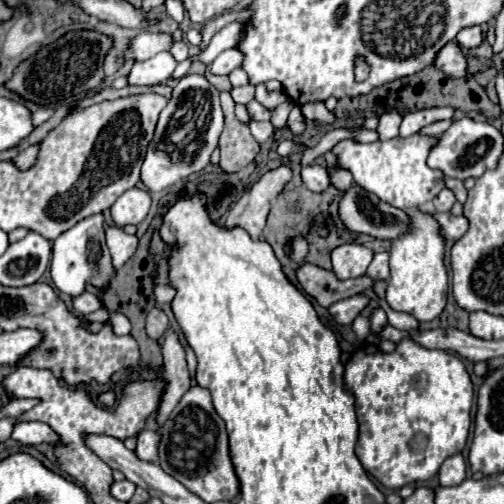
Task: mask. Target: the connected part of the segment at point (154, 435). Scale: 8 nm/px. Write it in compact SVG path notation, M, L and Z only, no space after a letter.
M144 429L138 435L138 447L136 447L136 455L142 461L158 461L158 443L160 443L160 431L148 431Z

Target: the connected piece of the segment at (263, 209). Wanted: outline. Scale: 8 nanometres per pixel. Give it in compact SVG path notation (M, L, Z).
M280 165L274 171L268 171L266 175L260 177L260 181L256 181L252 185L250 191L246 191L238 203L230 209L224 227L226 229L234 229L234 227L242 227L244 231L248 231L248 235L258 241L264 225L266 225L266 217L270 211L270 201L282 191L282 187L290 181L292 171L286 165Z

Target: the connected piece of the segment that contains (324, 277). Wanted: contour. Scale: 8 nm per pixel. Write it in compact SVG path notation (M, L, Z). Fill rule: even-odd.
M304 263L296 271L296 279L302 285L302 289L314 297L322 307L328 307L340 299L352 297L362 293L364 289L372 287L372 279L368 275L340 281L332 271L320 269L312 263Z

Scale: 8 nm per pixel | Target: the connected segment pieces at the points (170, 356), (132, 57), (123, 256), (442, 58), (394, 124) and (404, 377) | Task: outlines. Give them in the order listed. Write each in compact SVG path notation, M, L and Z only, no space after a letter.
M174 329L166 331L162 355L164 355L164 375L162 377L168 381L168 389L164 391L164 397L162 397L160 409L158 409L160 411L160 417L158 417L160 425L164 425L166 417L178 405L182 395L190 389L186 351L184 351L184 345L180 343L180 335Z
M146 31L136 35L130 41L130 47L124 51L124 59L126 61L146 61L150 57L154 57L160 51L168 51L172 45L172 37L166 33L156 33L156 31Z
M114 229L114 249L110 249L114 267L120 269L134 255L136 247L138 247L136 235L126 235L122 229Z
M454 41L448 43L448 45L438 53L434 65L436 65L438 69L442 69L448 77L460 79L460 77L466 77L466 75L468 75L468 61L466 61L462 49L460 49Z
M384 113L384 117L378 119L378 127L376 127L378 139L380 139L380 141L394 139L394 137L398 135L400 119L402 119L402 117L396 117L396 113Z
M412 339L402 341L394 353L360 347L344 365L344 385L356 401L354 405L360 425L356 457L360 459L364 471L378 479L384 487L400 489L410 483L428 481L438 473L442 461L448 455L464 449L470 431L470 407L474 387L462 359L454 353L426 349Z

